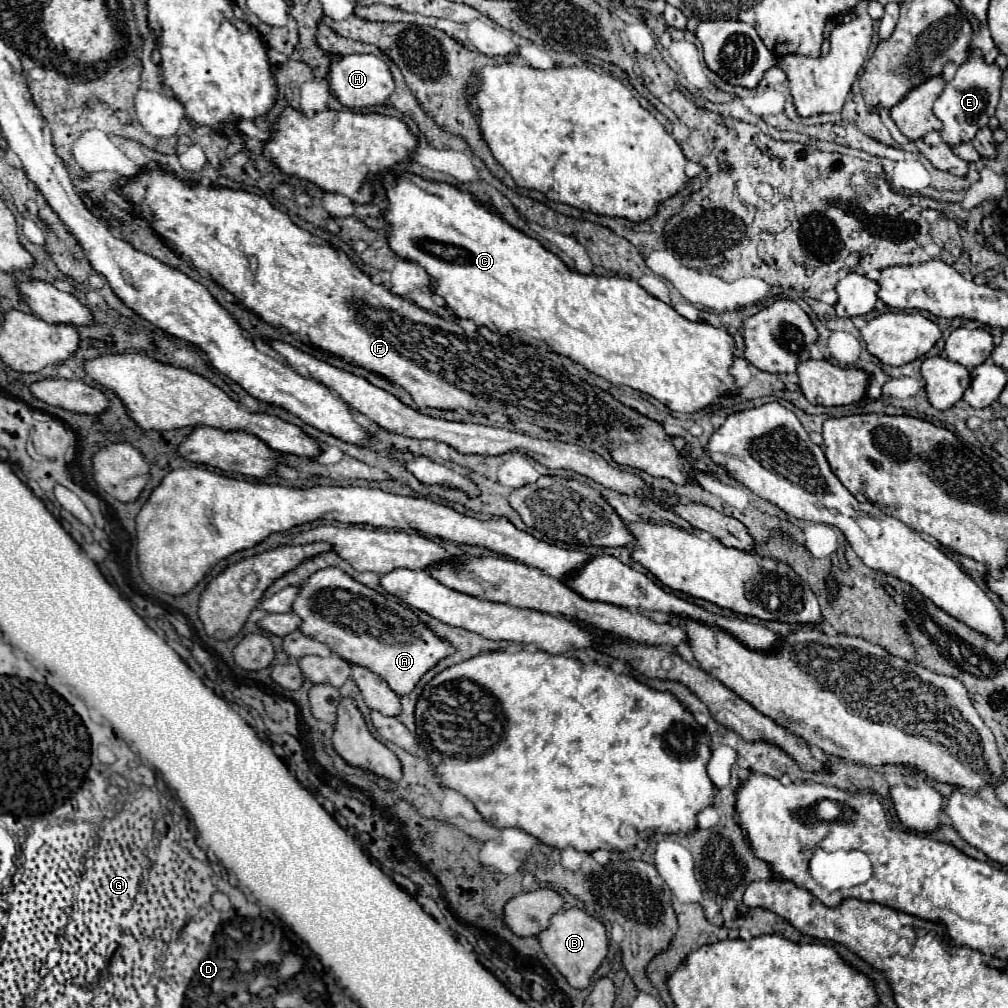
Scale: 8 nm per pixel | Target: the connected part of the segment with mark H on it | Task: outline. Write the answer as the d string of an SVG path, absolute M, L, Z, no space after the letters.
M351 54L351 56L337 56L333 60L329 72L329 86L343 106L357 110L357 108L371 108L371 106L385 104L395 90L395 80L391 76L389 66L377 56Z

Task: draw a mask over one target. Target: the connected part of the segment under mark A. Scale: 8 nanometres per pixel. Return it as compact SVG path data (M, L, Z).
M339 568L315 572L307 584L301 586L293 612L303 620L303 634L325 642L343 660L373 670L399 696L409 694L423 674L433 670L439 660L453 654L453 646L437 638L411 608L377 594Z

